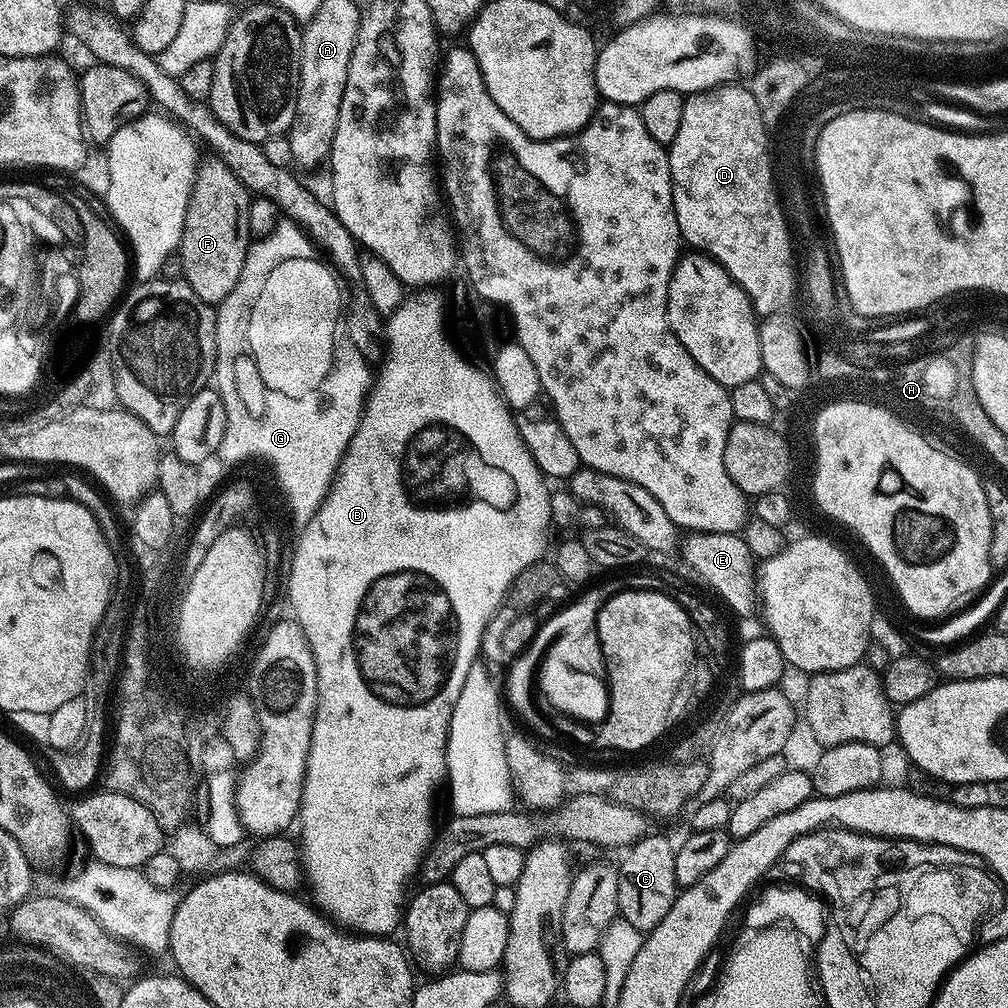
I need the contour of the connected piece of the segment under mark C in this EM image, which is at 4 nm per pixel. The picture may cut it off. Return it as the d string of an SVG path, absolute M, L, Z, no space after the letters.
M649 834L623 853L624 861L618 864L618 906L619 919L630 922L645 934L654 930L670 906L674 906L678 895L678 885L674 874L676 848L664 836Z

